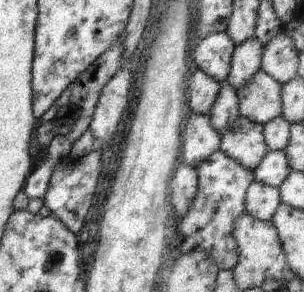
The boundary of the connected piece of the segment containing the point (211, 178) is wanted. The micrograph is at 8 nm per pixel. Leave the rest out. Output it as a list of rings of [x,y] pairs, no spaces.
[[[215,151],[208,156],[197,167],[197,194],[192,199],[192,207],[184,218],[174,220],[174,235],[180,239],[192,237],[196,243],[196,249],[200,249],[207,256],[213,259],[213,262],[222,269],[234,269],[239,262],[239,247],[233,236],[233,227],[235,221],[245,213],[246,194],[249,185],[255,181],[253,171],[240,165],[235,159],[229,158],[223,151]]]

